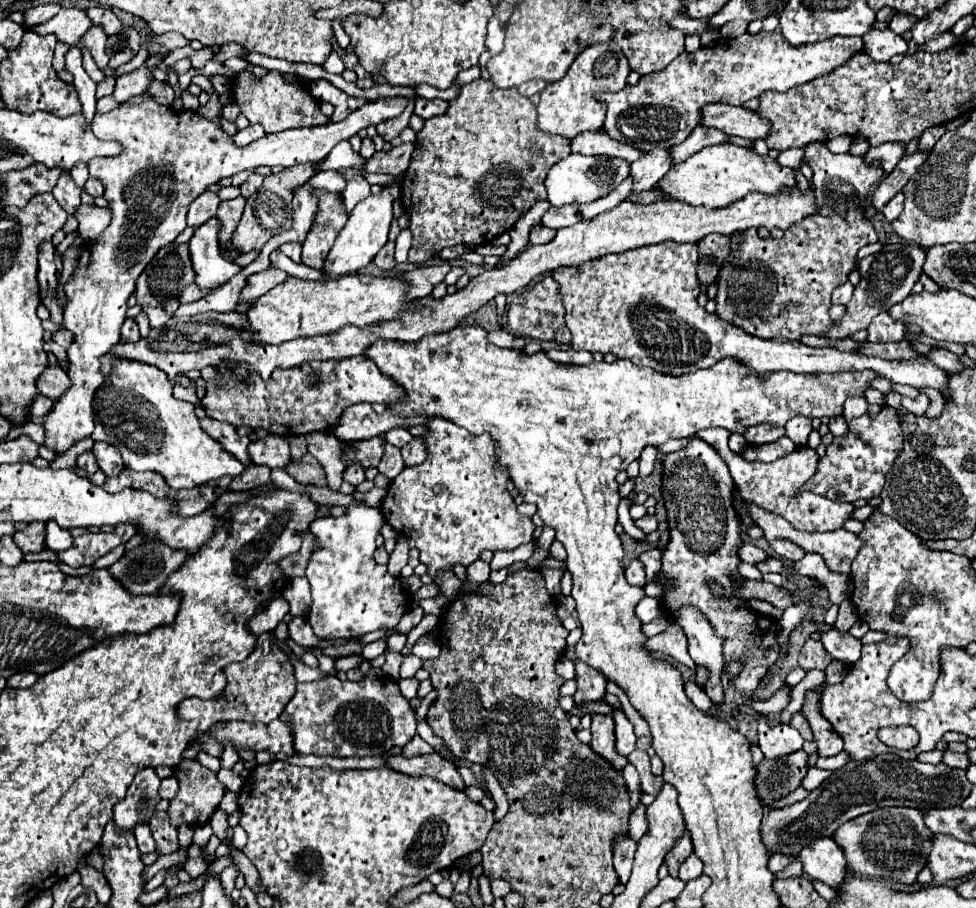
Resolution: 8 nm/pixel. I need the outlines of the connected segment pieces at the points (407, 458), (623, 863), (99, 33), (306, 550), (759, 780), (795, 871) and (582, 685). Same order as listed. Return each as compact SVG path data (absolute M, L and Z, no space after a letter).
M413 437L411 443L405 445L405 449L401 449L403 453L403 461L407 467L411 465L419 465L425 457L427 457L427 449L425 449L425 439L423 437Z
M625 837L623 841L619 841L619 845L615 845L613 865L615 865L615 871L619 873L619 881L621 883L629 881L629 875L631 875L631 869L633 869L635 851L637 851L637 841L633 841L631 837Z
M95 23L79 41L79 47L87 47L91 51L99 69L105 69L109 63L109 57L105 55L105 43L107 43L107 33L103 31L101 25L95 25Z
M305 531L301 533L301 549L297 553L291 553L287 557L283 557L279 563L283 565L283 573L287 577L295 577L295 575L305 575L305 567L307 567L307 561L311 559L313 551L315 551L315 535L311 531Z
M803 749L779 759L763 759L755 771L755 789L769 807L795 791L807 773L807 753Z
M799 859L794 860L782 871L774 874L775 879L787 879L789 877L799 877L803 874L803 867Z
M577 661L575 663L575 681L577 681L577 693L573 695L573 699L577 705L587 705L591 701L603 701L605 677L601 673Z

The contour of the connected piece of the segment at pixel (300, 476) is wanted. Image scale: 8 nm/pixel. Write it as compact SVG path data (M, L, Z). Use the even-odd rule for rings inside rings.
M309 453L301 459L301 463L293 461L291 465L287 465L287 473L291 477L295 477L299 483L307 483L307 485L315 485L315 487L327 487L327 475L325 475L323 467Z

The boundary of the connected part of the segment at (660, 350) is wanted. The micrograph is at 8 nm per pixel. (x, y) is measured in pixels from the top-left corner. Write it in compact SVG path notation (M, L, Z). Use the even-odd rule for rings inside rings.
M663 241L659 245L585 261L577 267L555 269L553 277L561 285L567 327L573 335L571 347L589 353L613 353L617 359L631 359L635 365L653 367L659 373L671 375L691 373L711 367L725 357L735 357L759 373L843 373L853 369L873 369L881 377L899 385L911 385L917 389L933 387L941 395L949 393L949 375L923 357L909 361L883 361L879 357L841 353L831 347L813 349L801 341L789 341L783 337L761 339L719 319L715 313L707 313L697 303L697 295L701 293L697 259L695 245ZM637 325L643 325L643 333L657 333L655 339L641 339Z

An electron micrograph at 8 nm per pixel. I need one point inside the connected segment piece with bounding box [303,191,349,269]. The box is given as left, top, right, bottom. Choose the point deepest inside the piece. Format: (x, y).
(332, 216)

